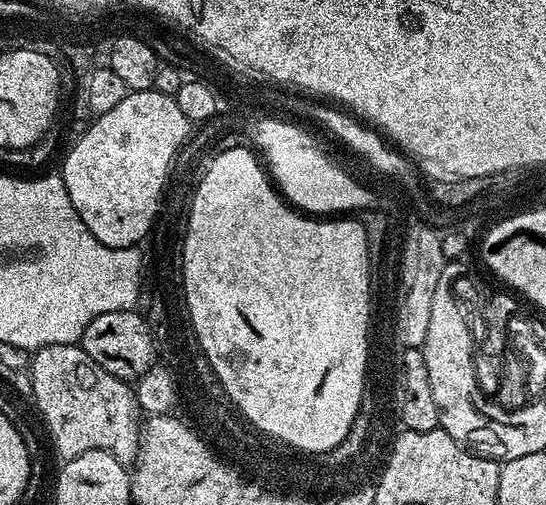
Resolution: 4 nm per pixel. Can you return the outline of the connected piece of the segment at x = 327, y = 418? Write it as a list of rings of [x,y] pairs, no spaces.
[[[242,153],[224,155],[220,163],[212,171],[202,171],[199,176],[200,184],[195,184],[195,195],[192,197],[192,211],[189,213],[188,229],[184,237],[184,289],[189,307],[189,317],[192,318],[194,333],[197,335],[199,350],[208,358],[207,366],[220,383],[221,392],[233,403],[235,410],[245,415],[246,418],[256,419],[264,431],[272,431],[272,435],[280,435],[280,439],[288,439],[288,443],[300,443],[300,447],[313,447],[320,451],[320,447],[332,447],[344,431],[348,431],[348,423],[352,423],[352,411],[356,411],[356,399],[360,399],[360,379],[364,379],[364,323],[368,319],[368,267],[364,267],[364,235],[360,235],[360,227],[352,227],[352,223],[336,223],[336,227],[316,227],[316,223],[300,223],[300,219],[292,219],[276,199],[272,199],[272,191],[264,187],[264,179],[258,179],[258,169]]]

